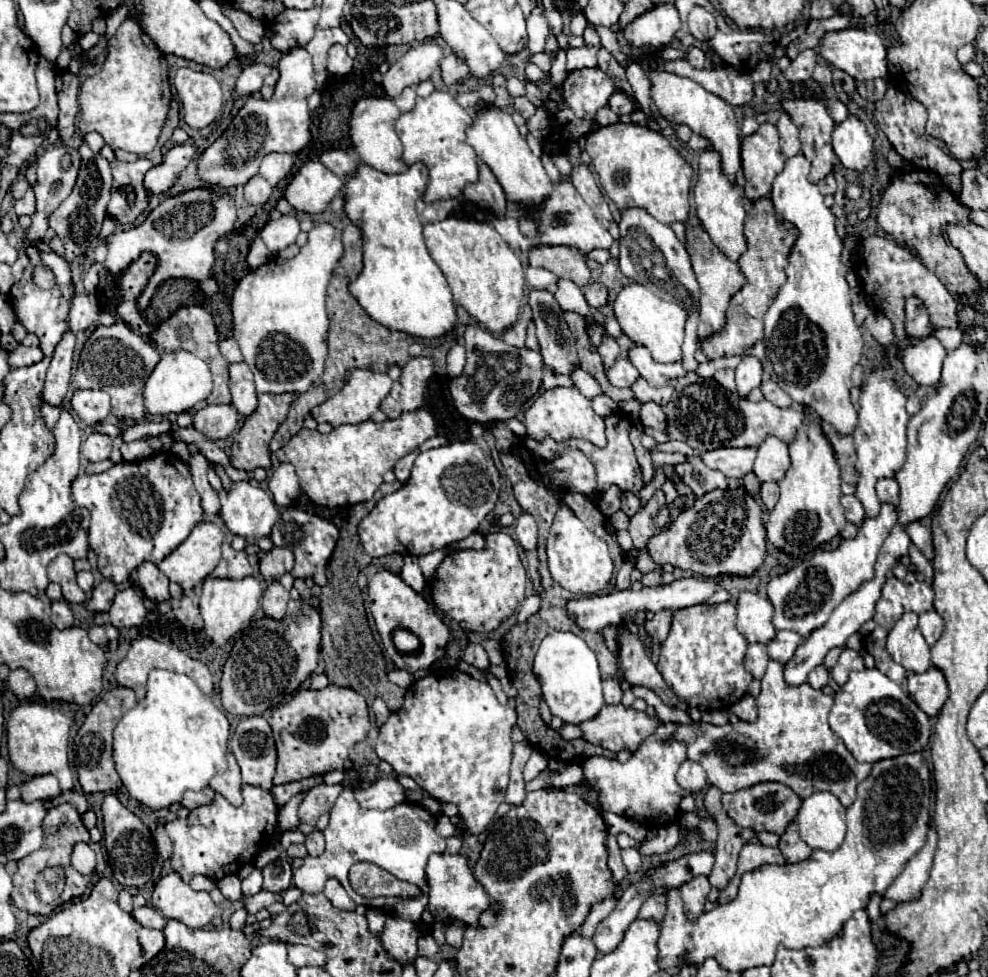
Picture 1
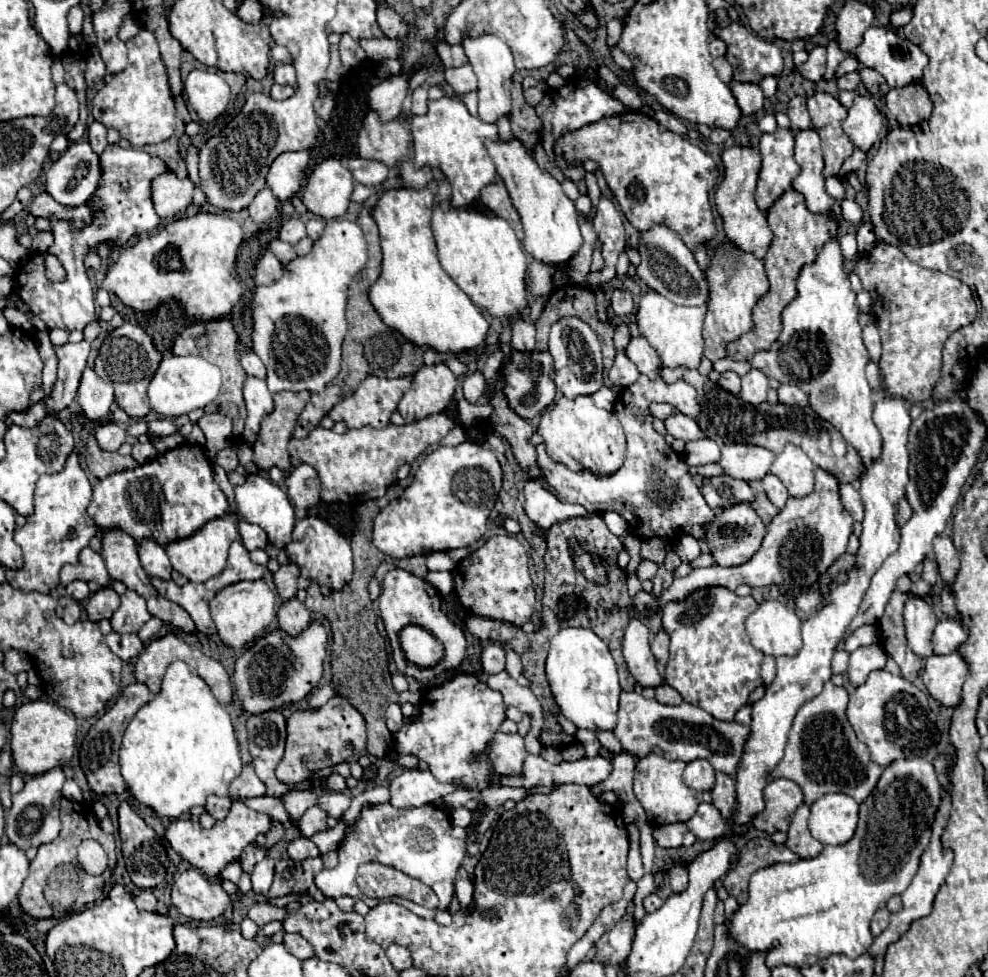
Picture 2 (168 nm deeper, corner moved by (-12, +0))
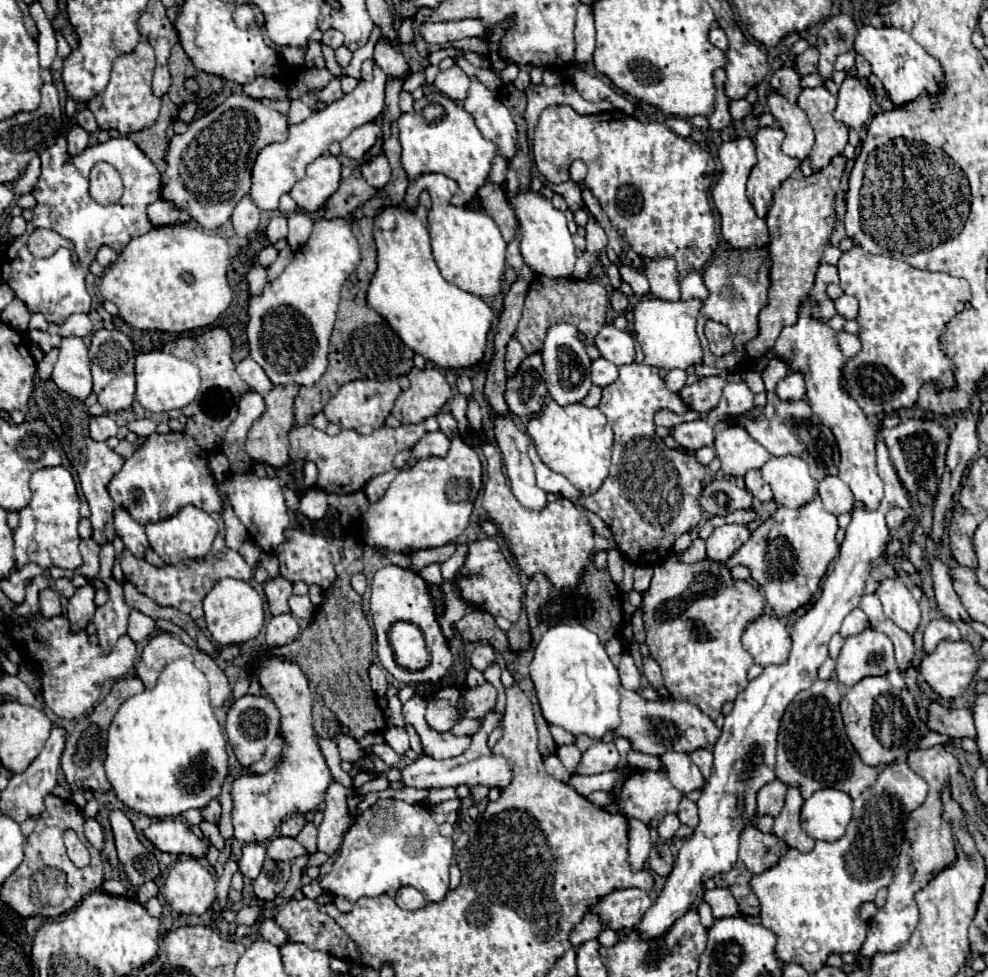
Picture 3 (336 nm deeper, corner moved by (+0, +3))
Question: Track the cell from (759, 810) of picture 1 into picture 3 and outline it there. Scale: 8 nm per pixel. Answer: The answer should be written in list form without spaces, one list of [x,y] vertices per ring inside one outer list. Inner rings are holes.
[[[775,779],[773,783],[767,783],[757,795],[757,815],[777,817],[785,803],[785,793],[787,793],[787,785],[781,783],[779,779]]]

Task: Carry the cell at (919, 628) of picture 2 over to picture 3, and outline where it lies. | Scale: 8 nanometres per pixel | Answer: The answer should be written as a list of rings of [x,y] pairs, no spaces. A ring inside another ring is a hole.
[[[883,579],[883,581],[879,581],[879,587],[875,593],[883,603],[885,615],[895,625],[899,625],[903,631],[913,635],[913,631],[917,629],[917,625],[921,621],[921,611],[919,611],[917,601],[913,599],[911,591],[903,585],[903,581]]]

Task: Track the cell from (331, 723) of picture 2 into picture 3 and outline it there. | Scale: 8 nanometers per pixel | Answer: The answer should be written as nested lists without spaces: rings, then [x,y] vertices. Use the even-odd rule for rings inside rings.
[[[277,737],[277,739],[267,747],[263,759],[257,761],[257,763],[253,763],[249,769],[251,769],[253,773],[267,773],[267,771],[273,769],[275,763],[281,759],[281,751],[283,751],[283,739]]]

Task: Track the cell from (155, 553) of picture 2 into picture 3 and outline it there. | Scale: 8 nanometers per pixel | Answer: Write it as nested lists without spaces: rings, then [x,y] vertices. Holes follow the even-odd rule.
[[[117,507],[115,509],[115,519],[113,519],[113,525],[115,525],[115,533],[123,539],[125,547],[135,555],[135,557],[143,557],[145,555],[145,549],[149,547],[149,541],[147,541],[147,535],[145,535],[145,527],[141,523],[137,523],[127,509],[123,507]]]

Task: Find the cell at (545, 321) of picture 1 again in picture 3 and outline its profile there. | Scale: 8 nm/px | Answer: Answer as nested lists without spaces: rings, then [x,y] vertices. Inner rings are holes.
[[[557,323],[549,327],[541,355],[545,363],[545,383],[547,383],[547,389],[553,401],[557,401],[561,407],[583,401],[583,397],[591,389],[589,385],[591,383],[589,379],[591,359],[585,353],[583,343],[577,339],[577,327],[573,327],[571,323]]]

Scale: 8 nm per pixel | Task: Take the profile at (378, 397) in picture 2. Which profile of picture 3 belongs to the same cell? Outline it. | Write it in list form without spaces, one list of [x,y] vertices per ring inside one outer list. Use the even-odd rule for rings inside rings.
[[[349,381],[329,399],[323,413],[339,429],[353,429],[361,435],[373,433],[375,429],[383,427],[399,393],[401,387],[397,385],[397,381]]]

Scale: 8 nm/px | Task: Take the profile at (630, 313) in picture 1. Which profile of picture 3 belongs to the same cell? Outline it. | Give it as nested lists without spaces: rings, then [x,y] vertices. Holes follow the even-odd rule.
[[[645,297],[637,303],[633,311],[633,329],[637,341],[645,355],[645,365],[663,367],[663,369],[687,369],[689,365],[697,365],[703,359],[703,349],[695,331],[699,309],[703,307],[701,299],[689,301],[661,301]]]

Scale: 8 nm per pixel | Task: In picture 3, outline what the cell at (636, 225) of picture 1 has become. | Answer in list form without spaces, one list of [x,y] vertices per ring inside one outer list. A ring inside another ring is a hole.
[[[665,257],[665,259],[647,259],[643,267],[645,277],[651,283],[651,295],[663,301],[679,301],[681,291],[677,283],[677,271],[675,271],[675,261]]]

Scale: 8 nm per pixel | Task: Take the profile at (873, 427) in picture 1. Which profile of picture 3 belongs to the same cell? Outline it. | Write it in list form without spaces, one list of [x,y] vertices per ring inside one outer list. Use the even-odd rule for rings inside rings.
[[[881,437],[877,441],[877,469],[885,483],[885,497],[881,499],[881,507],[869,513],[863,511],[861,505],[855,505],[853,519],[841,543],[841,555],[835,561],[831,575],[825,577],[823,581],[821,597],[793,625],[793,649],[787,665],[765,667],[757,679],[749,681],[743,695],[737,695],[737,699],[733,701],[733,711],[725,717],[725,725],[713,747],[715,761],[711,777],[707,779],[707,785],[703,787],[701,797],[697,801],[699,825],[679,849],[675,867],[659,899],[649,907],[649,911],[637,925],[641,937],[657,939],[657,935],[665,935],[665,931],[683,913],[691,909],[697,893],[703,889],[703,883],[707,881],[707,875],[713,877],[717,873],[727,873],[737,861],[739,833],[755,817],[757,791],[763,785],[775,781],[775,745],[783,711],[799,691],[809,689],[811,683],[817,679],[817,667],[827,659],[827,643],[831,635],[839,631],[843,617],[851,609],[859,607],[859,601],[865,593],[865,581],[869,577],[869,571],[873,563],[881,557],[881,545],[889,535],[885,525],[885,513],[893,507],[903,507],[905,511],[911,513],[911,503],[895,473],[895,467],[891,465],[889,451]]]

